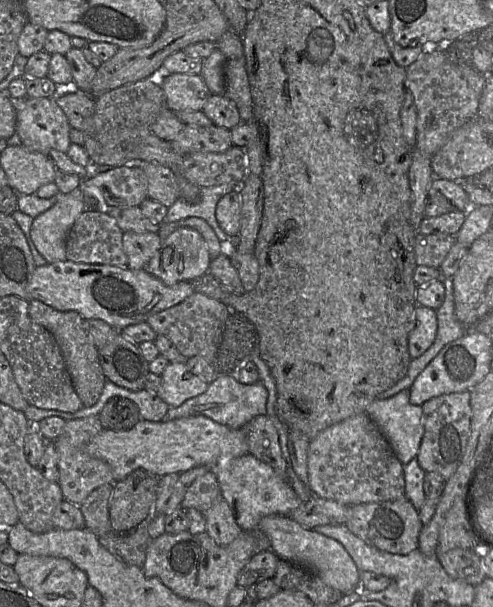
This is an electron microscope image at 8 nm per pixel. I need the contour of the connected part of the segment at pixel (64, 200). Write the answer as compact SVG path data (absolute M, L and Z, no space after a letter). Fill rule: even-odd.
M75 189L67 194L59 193L59 201L50 209L34 218L30 229L30 238L37 251L48 263L66 260L66 238L80 214L87 210L84 193Z

